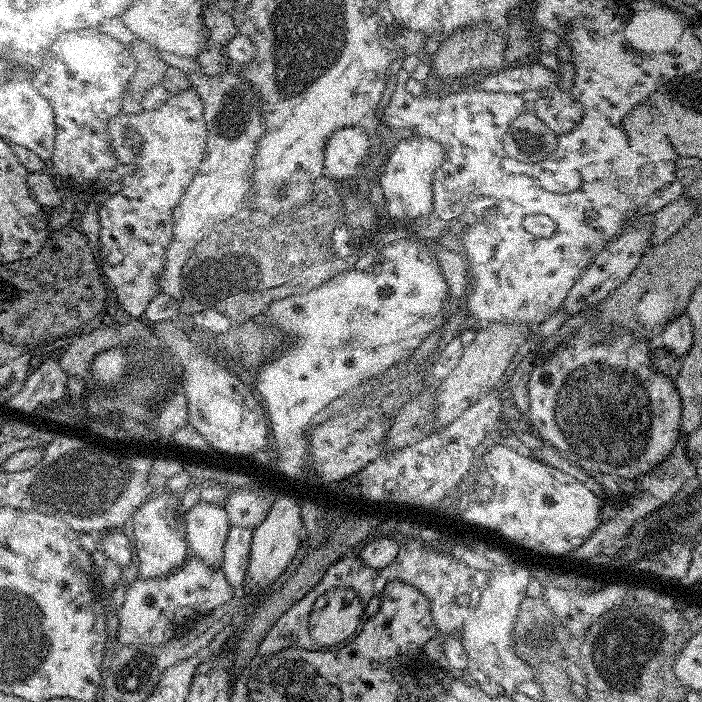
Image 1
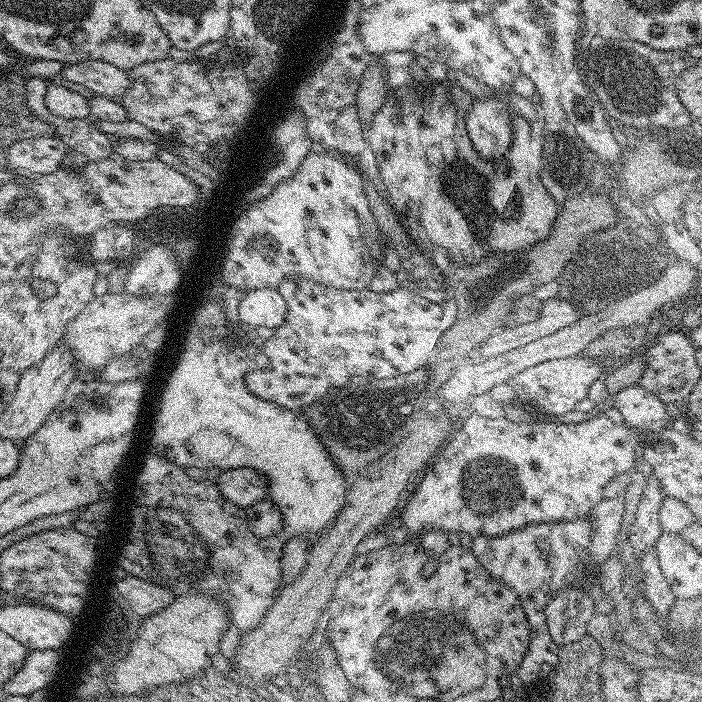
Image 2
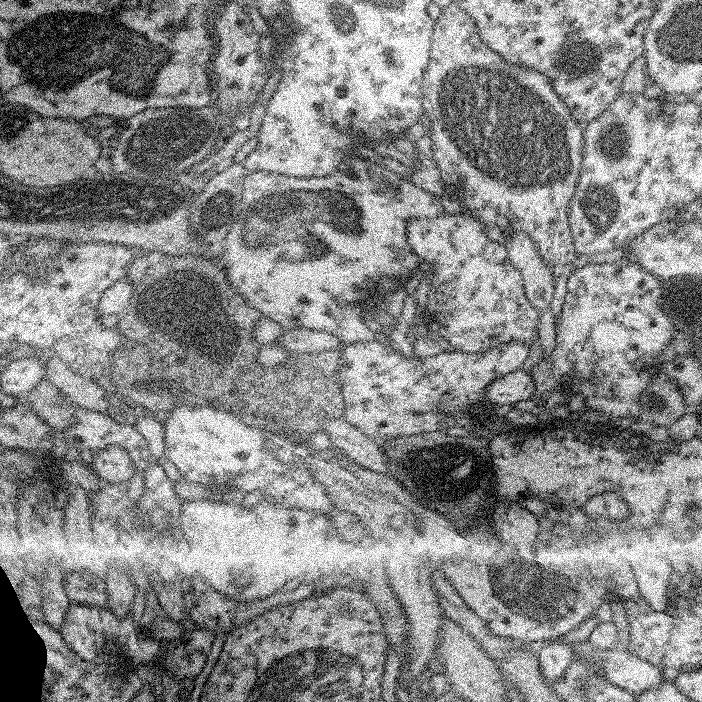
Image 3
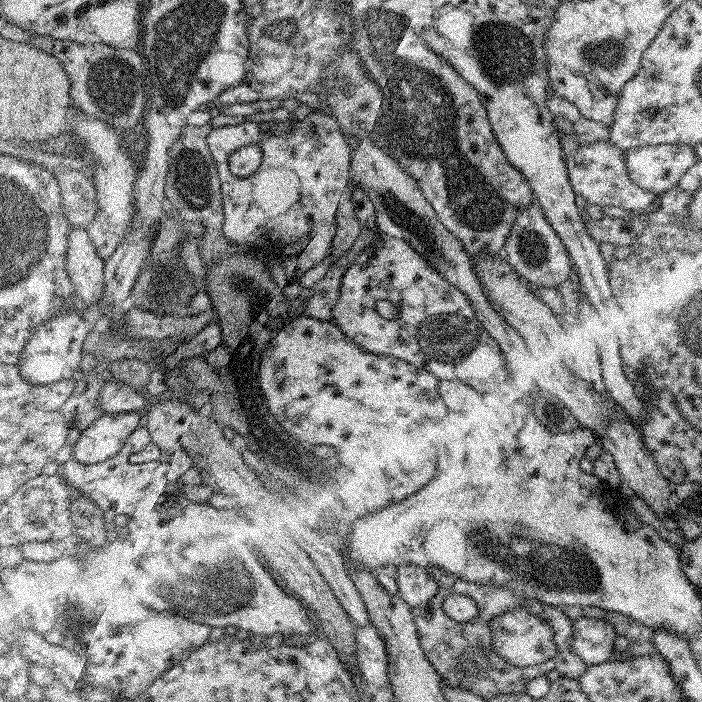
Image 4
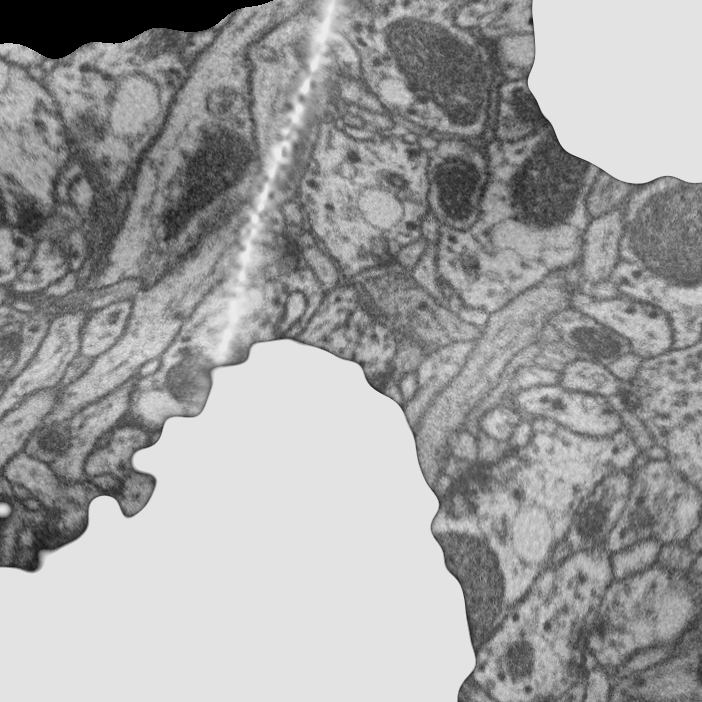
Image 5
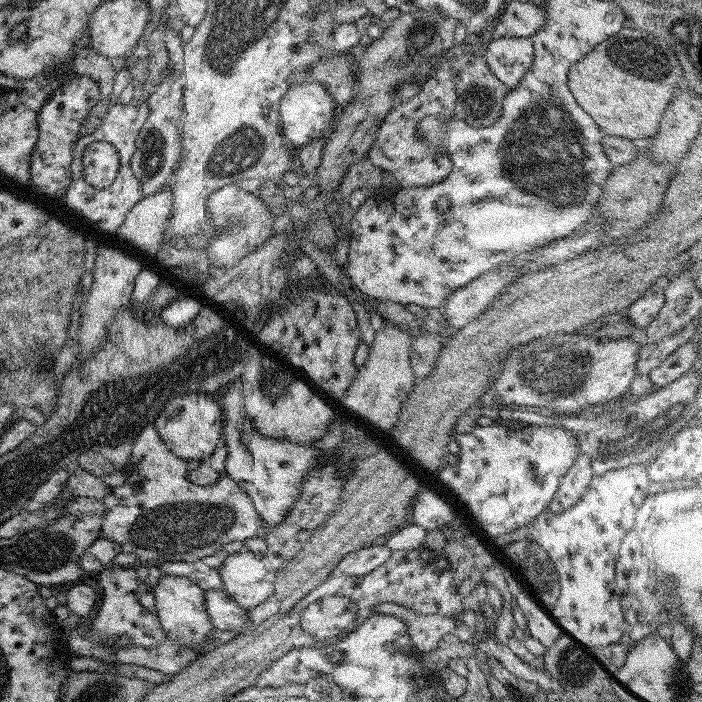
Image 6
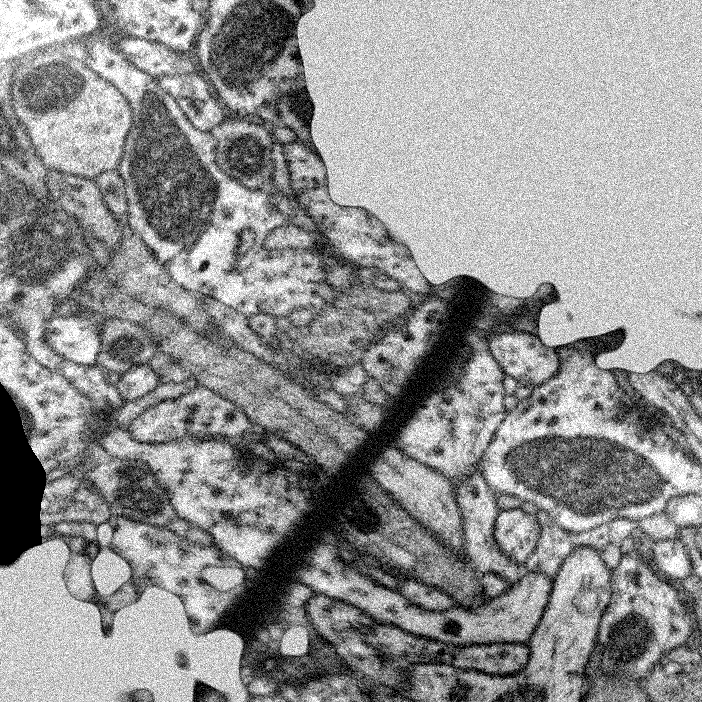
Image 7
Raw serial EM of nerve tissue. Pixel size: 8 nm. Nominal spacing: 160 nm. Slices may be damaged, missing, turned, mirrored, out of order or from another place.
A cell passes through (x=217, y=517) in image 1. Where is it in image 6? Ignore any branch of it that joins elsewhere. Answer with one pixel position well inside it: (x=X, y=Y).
(x=180, y=606)

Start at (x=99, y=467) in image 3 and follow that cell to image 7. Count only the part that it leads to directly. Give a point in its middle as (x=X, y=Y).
(x=201, y=414)

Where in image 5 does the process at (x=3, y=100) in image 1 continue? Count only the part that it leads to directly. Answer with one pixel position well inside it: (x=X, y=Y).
(x=11, y=120)

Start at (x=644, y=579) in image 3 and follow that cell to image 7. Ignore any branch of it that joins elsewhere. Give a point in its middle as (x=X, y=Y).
(x=670, y=555)

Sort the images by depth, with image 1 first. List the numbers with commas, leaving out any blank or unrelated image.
1, 6, 7, 5, 4, 2, 3

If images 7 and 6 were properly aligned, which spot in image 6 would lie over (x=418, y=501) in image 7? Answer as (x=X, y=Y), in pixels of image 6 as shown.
(x=339, y=487)

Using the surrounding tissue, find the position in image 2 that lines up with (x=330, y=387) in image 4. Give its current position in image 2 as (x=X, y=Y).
(x=372, y=333)

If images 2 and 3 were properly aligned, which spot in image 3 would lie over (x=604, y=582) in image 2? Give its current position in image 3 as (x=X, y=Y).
(x=154, y=636)

